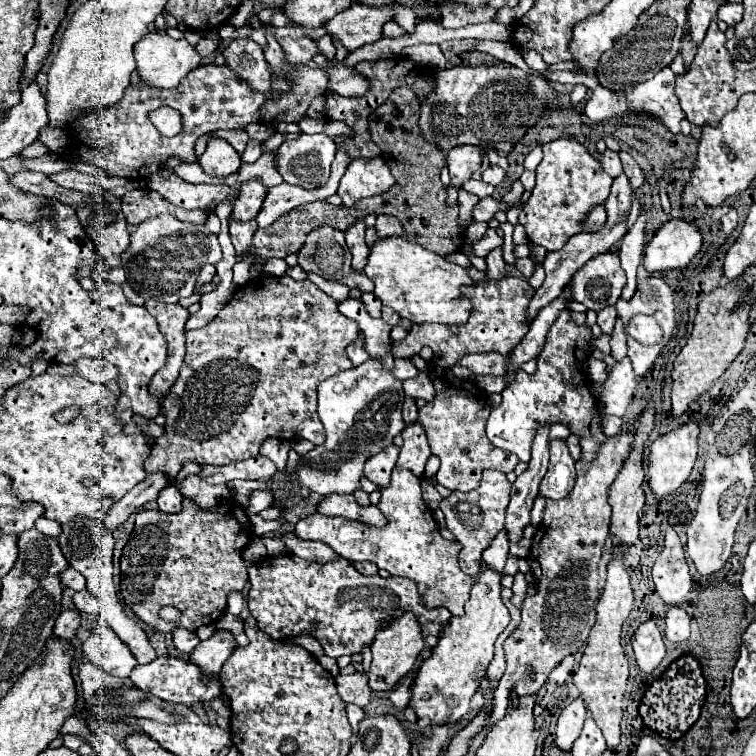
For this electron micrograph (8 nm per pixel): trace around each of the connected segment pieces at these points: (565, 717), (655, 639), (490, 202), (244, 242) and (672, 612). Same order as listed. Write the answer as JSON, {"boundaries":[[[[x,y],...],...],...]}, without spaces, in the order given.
{"boundaries":[[[[581,697],[563,709],[563,713],[559,715],[557,733],[555,733],[555,745],[561,751],[571,751],[577,735],[581,733],[585,717],[587,717],[587,709],[585,709],[585,703],[581,701]]],[[[645,621],[633,635],[633,653],[641,671],[651,673],[665,657],[665,641],[655,621]]],[[[485,197],[485,199],[481,199],[475,205],[475,209],[473,209],[473,221],[477,221],[477,223],[489,223],[494,218],[496,212],[506,212],[510,207],[512,206],[501,200]]],[[[229,219],[229,235],[233,241],[233,247],[237,251],[237,255],[243,255],[253,239],[253,233],[257,231],[257,221],[235,221]]],[[[671,607],[665,617],[665,637],[671,643],[681,643],[689,639],[689,615],[681,607]]]]}

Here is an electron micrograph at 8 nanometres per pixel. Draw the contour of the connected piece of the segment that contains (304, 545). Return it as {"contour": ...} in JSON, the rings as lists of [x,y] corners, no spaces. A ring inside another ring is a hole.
{"contour":[[[285,533],[281,539],[293,555],[297,555],[301,559],[307,559],[307,561],[325,564],[338,557],[333,549],[321,541],[303,541],[303,539],[295,537],[293,533]]]}

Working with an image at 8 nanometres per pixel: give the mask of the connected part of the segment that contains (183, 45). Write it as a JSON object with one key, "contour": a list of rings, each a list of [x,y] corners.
{"contour":[[[149,33],[145,39],[139,39],[135,45],[135,61],[141,71],[141,79],[153,87],[177,87],[177,83],[193,69],[201,65],[201,55],[185,39],[171,39],[169,35]]]}

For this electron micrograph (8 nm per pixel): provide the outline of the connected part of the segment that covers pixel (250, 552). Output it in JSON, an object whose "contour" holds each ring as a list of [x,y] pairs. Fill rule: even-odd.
{"contour":[[[255,537],[253,543],[243,551],[243,557],[245,557],[249,563],[255,563],[255,561],[259,561],[259,559],[265,557],[265,555],[267,555],[267,551],[265,551],[265,545],[263,545],[261,537]]]}

